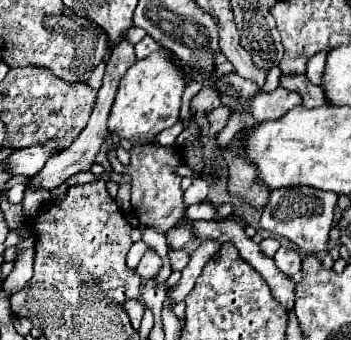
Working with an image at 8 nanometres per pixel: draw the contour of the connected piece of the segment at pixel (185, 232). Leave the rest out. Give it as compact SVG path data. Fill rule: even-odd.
M185 214L185 218L165 234L167 250L179 250L179 248L183 248L191 240L193 230L191 230L191 226L187 226L187 222L193 222L193 220L187 218L187 214Z

